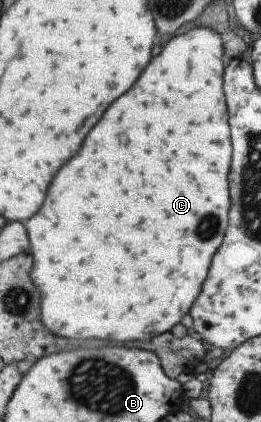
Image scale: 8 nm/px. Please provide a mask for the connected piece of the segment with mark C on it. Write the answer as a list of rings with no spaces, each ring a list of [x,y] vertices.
[[[197,26],[188,32],[181,35],[174,36],[170,39],[161,50],[162,54],[158,54],[154,58],[154,62],[150,62],[150,66],[146,68],[146,74],[142,74],[142,78],[138,80],[138,86],[134,86],[134,90],[126,92],[122,98],[118,98],[118,102],[114,102],[114,106],[110,106],[110,110],[106,112],[106,118],[102,118],[102,122],[98,122],[98,126],[90,132],[90,138],[86,138],[86,146],[80,150],[80,154],[70,160],[64,168],[62,168],[62,174],[58,174],[58,178],[54,179],[54,186],[49,186],[49,196],[46,197],[46,206],[38,211],[36,216],[30,218],[29,221],[24,222],[28,229],[28,234],[31,240],[30,252],[34,256],[34,270],[32,270],[32,280],[36,280],[34,284],[42,290],[42,314],[43,321],[46,324],[48,330],[52,330],[54,334],[58,336],[66,336],[66,338],[96,338],[96,340],[110,340],[110,342],[140,342],[140,340],[150,340],[152,336],[158,336],[167,332],[170,332],[182,318],[184,314],[189,314],[193,308],[194,302],[201,296],[202,285],[206,278],[209,277],[209,270],[213,264],[212,258],[214,254],[218,252],[218,248],[222,246],[222,240],[226,236],[226,230],[228,230],[228,212],[230,212],[230,164],[232,164],[232,138],[230,138],[230,124],[228,124],[229,106],[227,96],[225,93],[225,69],[224,64],[225,55],[225,42],[222,35],[210,27]]]

